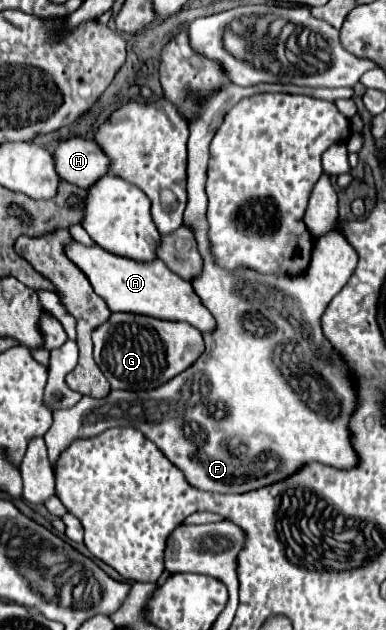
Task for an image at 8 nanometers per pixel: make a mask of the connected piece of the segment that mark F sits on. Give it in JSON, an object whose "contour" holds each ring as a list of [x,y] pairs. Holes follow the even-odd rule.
{"contour":[[[257,84],[249,88],[241,86],[223,86],[219,88],[211,98],[207,98],[201,104],[201,110],[195,118],[189,120],[189,140],[187,140],[187,210],[183,218],[183,226],[191,228],[197,240],[197,250],[203,258],[201,272],[191,278],[191,286],[195,294],[201,298],[203,306],[213,314],[215,318],[215,330],[203,332],[205,340],[205,352],[197,358],[193,366],[189,366],[183,374],[177,374],[169,382],[165,382],[159,388],[153,388],[149,392],[131,392],[131,390],[111,390],[101,400],[83,396],[79,400],[79,392],[73,392],[65,384],[67,372],[77,364],[77,342],[67,340],[61,348],[51,350],[49,358],[49,378],[45,386],[45,404],[49,410],[53,410],[53,424],[43,438],[33,438],[29,442],[27,454],[19,466],[23,476],[23,498],[31,504],[43,504],[49,496],[55,496],[55,480],[53,480],[53,468],[61,450],[67,448],[69,442],[77,438],[95,436],[107,428],[115,426],[131,426],[141,430],[149,440],[153,440],[159,450],[185,472],[185,478],[191,486],[207,492],[229,492],[229,494],[241,494],[249,490],[257,490],[259,486],[267,486],[271,482],[283,480],[291,476],[295,470],[299,470],[305,462],[321,462],[333,468],[351,468],[353,466],[353,448],[349,444],[349,430],[347,422],[355,410],[355,386],[349,378],[349,366],[341,360],[341,356],[331,348],[331,344],[323,338],[319,320],[331,298],[347,284],[351,278],[355,266],[357,266],[357,254],[351,248],[351,244],[339,234],[329,232],[317,238],[317,244],[313,248],[313,264],[303,276],[287,276],[287,274],[259,274],[249,268],[237,268],[237,270],[225,270],[215,262],[215,256],[211,254],[211,242],[209,242],[209,222],[207,222],[207,194],[205,194],[205,180],[207,180],[207,162],[209,162],[209,144],[215,136],[215,130],[223,122],[223,116],[229,108],[233,108],[241,98],[253,96],[259,92],[283,92],[285,84]],[[285,340],[303,340],[315,344],[317,350],[317,372],[327,382],[329,390],[333,392],[337,404],[335,406],[323,406],[319,412],[311,410],[305,402],[299,402],[299,396],[293,392],[293,388],[287,384],[279,368],[273,364],[271,354],[275,344]],[[215,408],[221,408],[225,412],[223,418],[215,420]]]}

